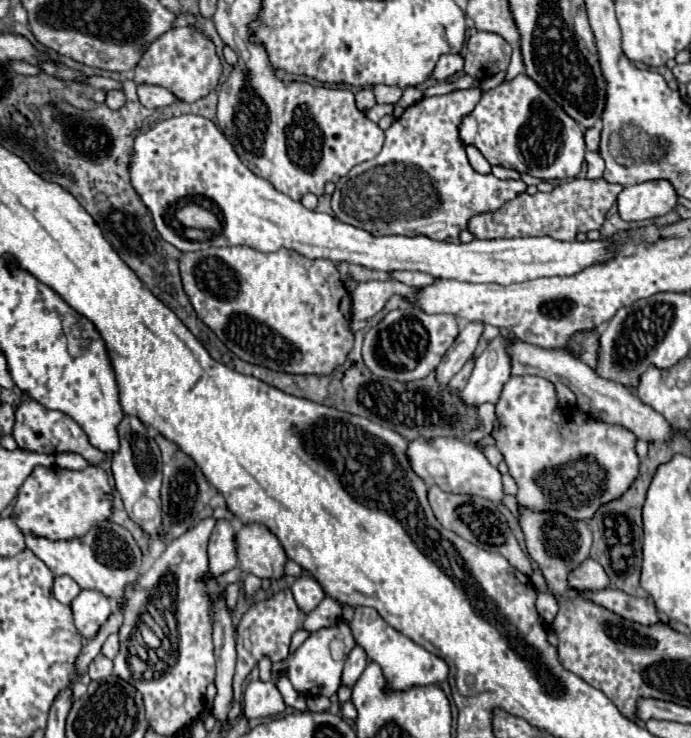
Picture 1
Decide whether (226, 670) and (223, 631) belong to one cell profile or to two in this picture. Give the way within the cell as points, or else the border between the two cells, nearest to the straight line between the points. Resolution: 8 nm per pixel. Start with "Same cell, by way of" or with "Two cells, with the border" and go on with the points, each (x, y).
Same cell, by way of (228, 649)

